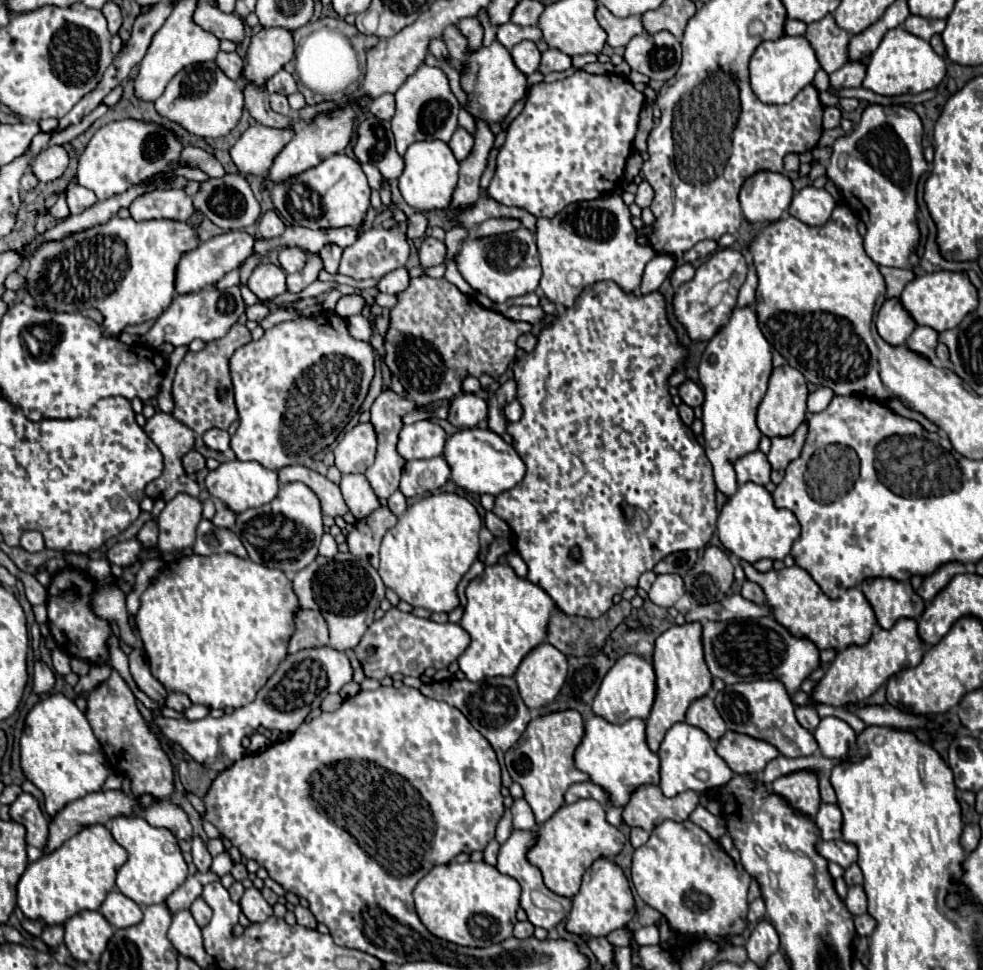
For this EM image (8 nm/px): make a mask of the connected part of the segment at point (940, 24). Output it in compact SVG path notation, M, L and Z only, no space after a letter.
M908 16L904 22L904 28L918 38L930 40L934 34L940 34L946 28L946 20L928 20L920 16Z

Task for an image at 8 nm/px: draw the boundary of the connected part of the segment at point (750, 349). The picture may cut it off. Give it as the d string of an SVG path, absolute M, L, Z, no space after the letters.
M754 304L734 308L730 320L710 338L700 360L700 384L704 388L704 448L714 468L718 490L732 496L738 488L732 462L744 454L758 450L760 432L756 426L756 408L766 394L766 384L772 372L772 352L768 340L758 328Z

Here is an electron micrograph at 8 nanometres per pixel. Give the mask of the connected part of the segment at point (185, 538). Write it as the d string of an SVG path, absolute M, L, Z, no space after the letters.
M190 494L174 496L156 520L160 526L160 538L156 544L158 550L174 552L192 546L200 518L202 518L202 504L198 498Z

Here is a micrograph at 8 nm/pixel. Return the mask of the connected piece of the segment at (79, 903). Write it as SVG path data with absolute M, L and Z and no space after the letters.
M104 824L86 826L76 836L66 840L58 850L42 856L40 860L32 862L18 882L18 908L24 912L26 918L42 918L44 924L64 924L70 916L82 910L98 910L104 902L106 894L116 884L118 868L128 860L128 852L112 838L110 830Z

